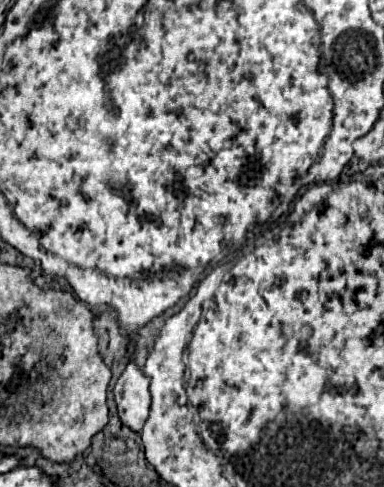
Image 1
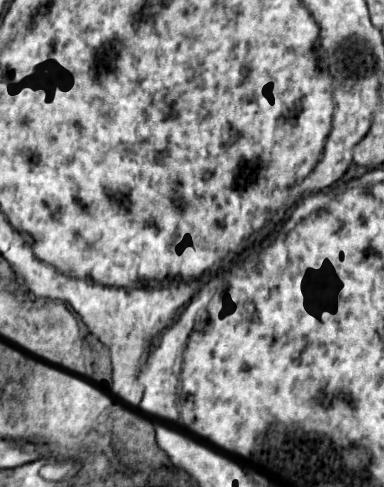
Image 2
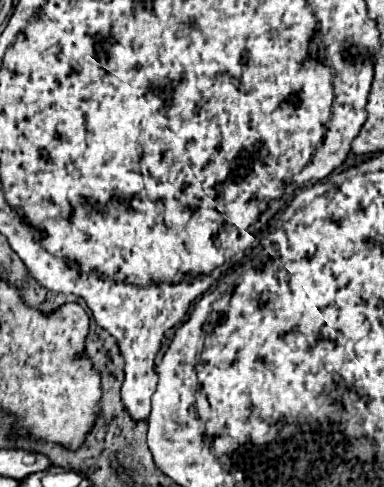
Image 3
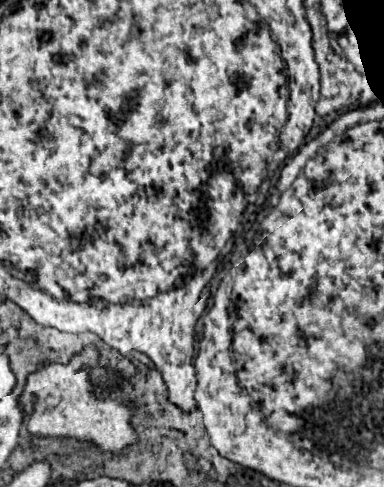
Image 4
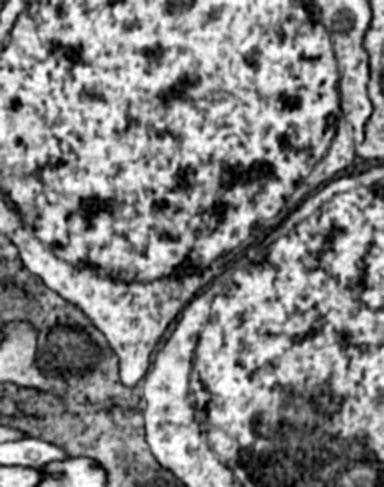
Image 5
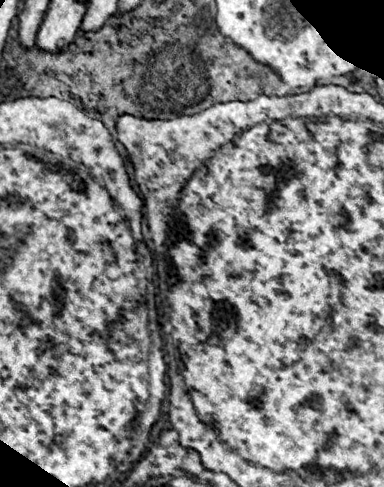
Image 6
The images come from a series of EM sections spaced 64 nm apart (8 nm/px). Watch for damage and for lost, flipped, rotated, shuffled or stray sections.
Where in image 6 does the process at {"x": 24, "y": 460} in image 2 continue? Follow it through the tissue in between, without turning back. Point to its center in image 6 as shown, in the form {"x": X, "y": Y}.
{"x": 104, "y": 2}

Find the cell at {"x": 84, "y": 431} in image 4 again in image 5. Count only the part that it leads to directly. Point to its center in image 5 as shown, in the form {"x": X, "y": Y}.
{"x": 15, "y": 362}

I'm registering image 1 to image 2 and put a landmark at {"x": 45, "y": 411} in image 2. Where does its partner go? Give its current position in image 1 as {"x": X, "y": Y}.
{"x": 40, "y": 419}

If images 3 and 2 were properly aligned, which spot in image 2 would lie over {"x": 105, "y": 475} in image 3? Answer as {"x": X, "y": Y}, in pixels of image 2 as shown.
{"x": 107, "y": 459}

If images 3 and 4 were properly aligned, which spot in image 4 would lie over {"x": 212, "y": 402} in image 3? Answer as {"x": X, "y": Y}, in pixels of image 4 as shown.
{"x": 257, "y": 382}

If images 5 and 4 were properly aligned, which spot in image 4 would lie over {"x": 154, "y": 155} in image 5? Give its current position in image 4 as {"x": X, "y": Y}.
{"x": 124, "y": 174}

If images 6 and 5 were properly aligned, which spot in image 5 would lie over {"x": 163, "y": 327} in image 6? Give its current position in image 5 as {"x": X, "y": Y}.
{"x": 277, "y": 221}

